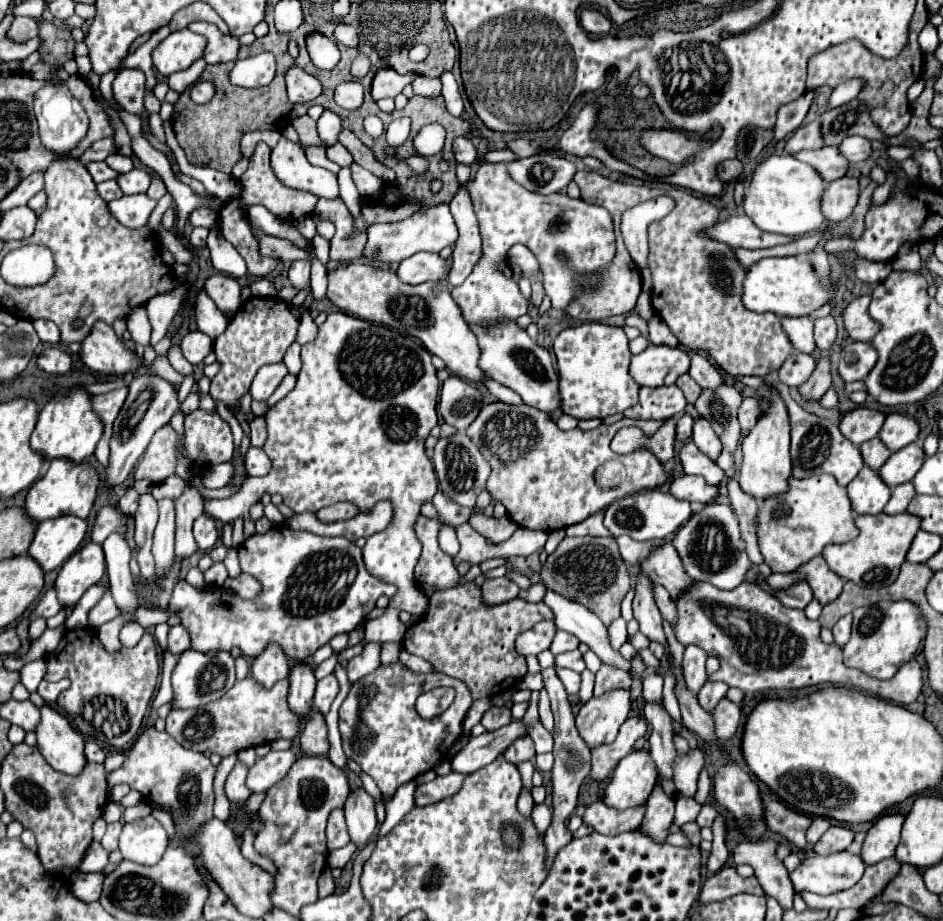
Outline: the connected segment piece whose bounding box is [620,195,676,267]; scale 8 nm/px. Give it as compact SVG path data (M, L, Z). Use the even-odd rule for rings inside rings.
M658 195L656 199L648 199L624 211L620 231L624 245L638 267L644 267L648 263L648 225L656 219L666 217L674 205L676 203L670 195Z

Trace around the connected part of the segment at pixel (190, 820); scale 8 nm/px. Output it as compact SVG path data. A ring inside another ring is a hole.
M148 727L126 753L124 765L108 775L108 785L114 787L116 783L126 783L132 789L140 791L146 797L146 801L168 805L172 809L174 819L180 819L180 829L186 835L192 835L192 831L196 831L204 821L214 817L214 771L216 767L204 753L186 749L180 743L176 743L176 739L172 739L166 731L156 731L154 727Z

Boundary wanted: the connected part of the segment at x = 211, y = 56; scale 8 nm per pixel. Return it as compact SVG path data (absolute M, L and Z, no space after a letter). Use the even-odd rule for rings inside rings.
M190 23L188 25L190 31L200 33L208 39L208 47L204 51L204 59L208 63L228 63L228 61L236 61L238 49L240 49L240 41L232 35L222 35L220 29L212 23Z

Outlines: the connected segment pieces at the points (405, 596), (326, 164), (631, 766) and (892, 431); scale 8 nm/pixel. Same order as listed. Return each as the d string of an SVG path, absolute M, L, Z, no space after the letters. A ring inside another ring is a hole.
M330 313L318 327L318 337L302 345L302 369L296 375L296 387L266 413L268 439L264 451L272 459L270 473L266 477L246 477L240 491L228 499L204 499L204 511L220 523L243 519L243 532L248 539L255 534L255 523L249 517L249 510L255 499L262 498L263 492L270 495L280 493L284 503L296 513L316 513L338 501L350 501L360 513L366 513L372 511L378 501L392 501L392 523L384 531L368 537L368 547L362 549L362 555L368 571L386 583L394 583L398 593L390 599L384 615L366 623L364 639L384 643L402 641L404 623L398 619L398 613L408 611L422 617L428 611L428 599L424 599L424 595L414 587L414 567L422 549L414 535L414 523L420 515L422 503L432 501L438 491L432 461L424 453L424 441L438 423L438 389L440 381L436 377L436 367L418 339L346 313Z
M308 145L306 151L306 159L312 163L312 165L318 165L318 167L324 167L324 169L330 169L336 173L338 171L338 165L332 163L328 157L326 157L326 149L322 145Z
M644 749L632 751L618 763L616 771L608 779L602 799L608 807L616 807L618 811L644 805L656 785L656 779L658 775L652 757Z
M892 413L892 415L886 417L878 437L884 441L884 445L890 451L898 451L898 449L902 449L902 447L906 447L906 445L916 441L918 423L912 417L906 417L906 415L900 415L900 413Z

